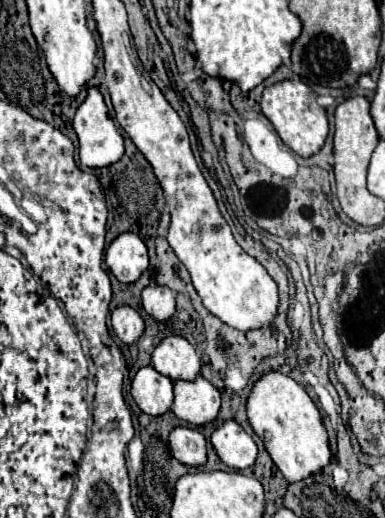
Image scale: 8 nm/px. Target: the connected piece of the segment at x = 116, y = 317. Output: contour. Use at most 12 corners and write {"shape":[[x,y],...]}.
{"shape":[[131,306],[111,312],[111,326],[125,344],[137,342],[143,318]]}

